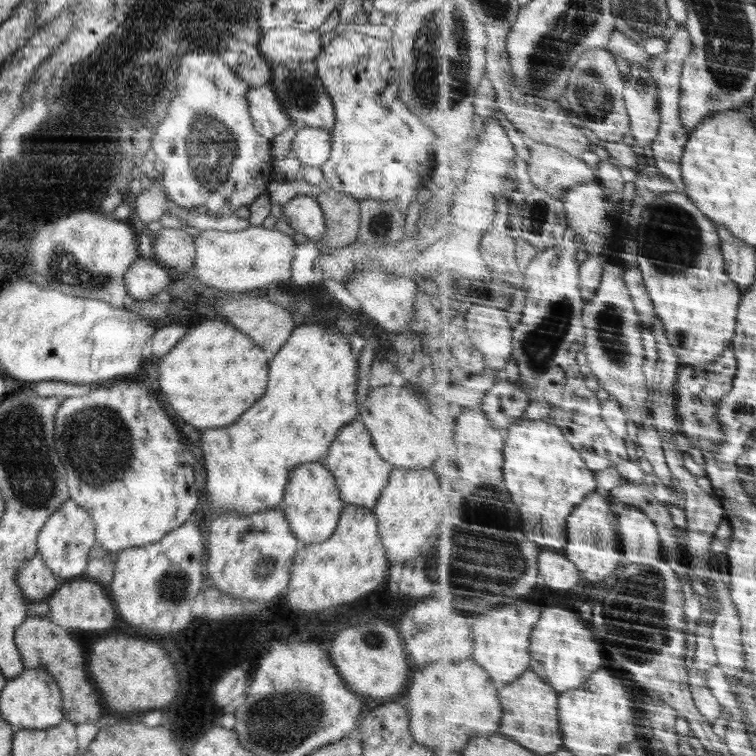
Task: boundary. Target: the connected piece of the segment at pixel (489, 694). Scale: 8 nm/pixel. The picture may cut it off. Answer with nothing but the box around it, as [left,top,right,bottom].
[406,659,506,750]

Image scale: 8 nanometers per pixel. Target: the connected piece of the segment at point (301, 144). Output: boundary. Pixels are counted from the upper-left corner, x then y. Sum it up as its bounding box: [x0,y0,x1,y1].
[292,126,331,168]

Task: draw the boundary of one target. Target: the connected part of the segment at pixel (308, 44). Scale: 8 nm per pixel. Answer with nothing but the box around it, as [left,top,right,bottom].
[257,28,323,70]

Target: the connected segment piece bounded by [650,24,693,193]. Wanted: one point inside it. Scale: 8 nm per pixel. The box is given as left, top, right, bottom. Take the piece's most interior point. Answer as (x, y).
(669, 148)

